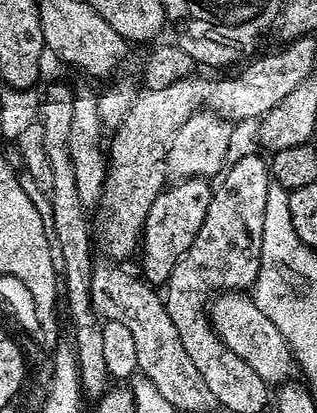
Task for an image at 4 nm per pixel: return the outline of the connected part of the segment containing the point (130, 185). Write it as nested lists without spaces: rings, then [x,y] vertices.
[[[198,78],[181,79],[168,89],[146,91],[143,99],[135,98],[132,109],[113,132],[114,140],[108,143],[106,184],[96,211],[98,220],[92,223],[93,242],[110,258],[107,260],[126,261],[122,259],[139,250],[152,201],[160,197],[168,183],[166,159],[172,153],[170,146],[175,146],[180,127],[199,113],[211,95],[212,83]]]

